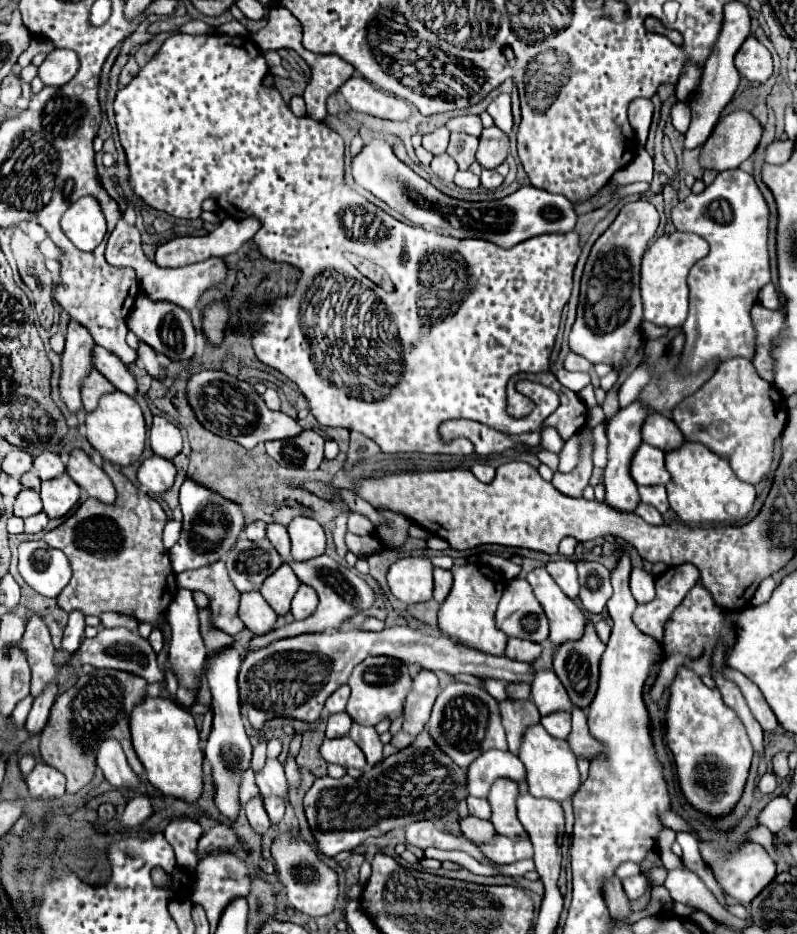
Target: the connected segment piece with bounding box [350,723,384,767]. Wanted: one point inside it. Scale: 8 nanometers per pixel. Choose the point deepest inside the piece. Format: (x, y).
(366, 738)

